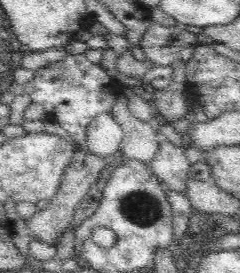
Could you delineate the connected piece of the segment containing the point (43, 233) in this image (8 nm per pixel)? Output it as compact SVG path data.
M76 150L72 156L69 166L65 168L63 180L59 190L55 193L55 196L50 198L50 203L45 210L37 211L32 217L27 220L29 229L33 233L33 239L42 240L43 242L53 243L55 238L62 236L65 229L71 226L73 223L73 215L75 214L75 208L81 199L91 188L91 184L97 182L99 178L99 172L105 168L109 158L103 158L98 154L93 154L91 151L79 151Z

